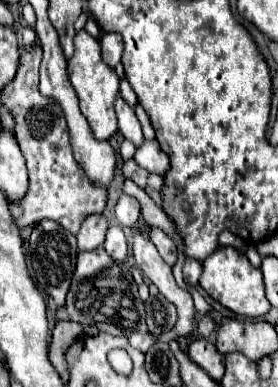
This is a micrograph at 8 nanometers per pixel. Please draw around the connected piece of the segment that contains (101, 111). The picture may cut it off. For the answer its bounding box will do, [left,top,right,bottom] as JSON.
[67,30,119,140]

